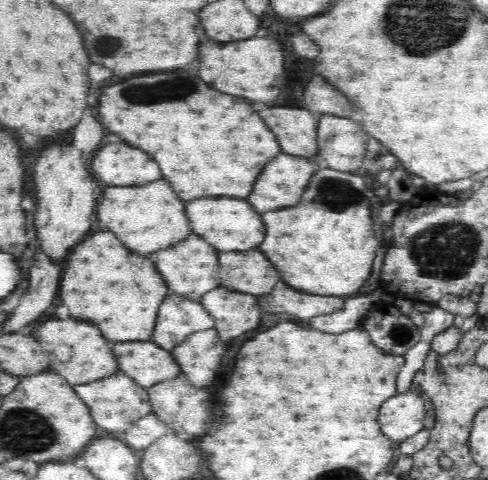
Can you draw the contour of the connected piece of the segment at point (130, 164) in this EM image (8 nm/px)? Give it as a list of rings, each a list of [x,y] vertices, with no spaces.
[[[104,144],[90,154],[90,168],[106,186],[132,186],[158,180],[156,162],[142,150],[120,144]]]

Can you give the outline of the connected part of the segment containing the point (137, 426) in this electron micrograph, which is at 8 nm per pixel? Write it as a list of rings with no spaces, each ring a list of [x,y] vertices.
[[[150,412],[135,420],[123,433],[125,444],[139,453],[144,447],[171,431],[169,426],[162,422],[162,419]]]

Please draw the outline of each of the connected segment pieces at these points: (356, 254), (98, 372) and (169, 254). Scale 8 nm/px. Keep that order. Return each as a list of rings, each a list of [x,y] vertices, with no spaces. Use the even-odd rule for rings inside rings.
[[[320,165],[310,176],[310,180],[302,192],[302,198],[296,206],[260,214],[264,228],[266,228],[264,240],[260,242],[260,250],[280,272],[280,278],[284,282],[288,282],[290,286],[300,288],[304,292],[310,292],[310,294],[337,297],[358,295],[356,292],[360,292],[364,282],[370,278],[376,256],[374,250],[378,246],[376,232],[372,228],[372,226],[376,226],[376,224],[372,224],[376,220],[370,220],[372,204],[368,202],[368,198],[364,194],[366,194],[366,184],[360,176]]]
[[[66,318],[66,320],[46,320],[34,330],[34,336],[38,344],[42,344],[44,354],[50,354],[48,358],[52,370],[58,373],[70,385],[92,382],[94,379],[104,378],[106,375],[119,372],[114,362],[116,357],[110,354],[108,342],[102,338],[102,334],[86,322]]]
[[[188,234],[182,242],[176,242],[166,250],[156,250],[154,266],[156,266],[156,272],[162,276],[170,293],[179,294],[194,302],[198,301],[206,291],[212,290],[214,286],[220,284],[216,250],[212,246],[206,246],[206,242],[202,242],[202,238],[198,238],[196,234]]]

